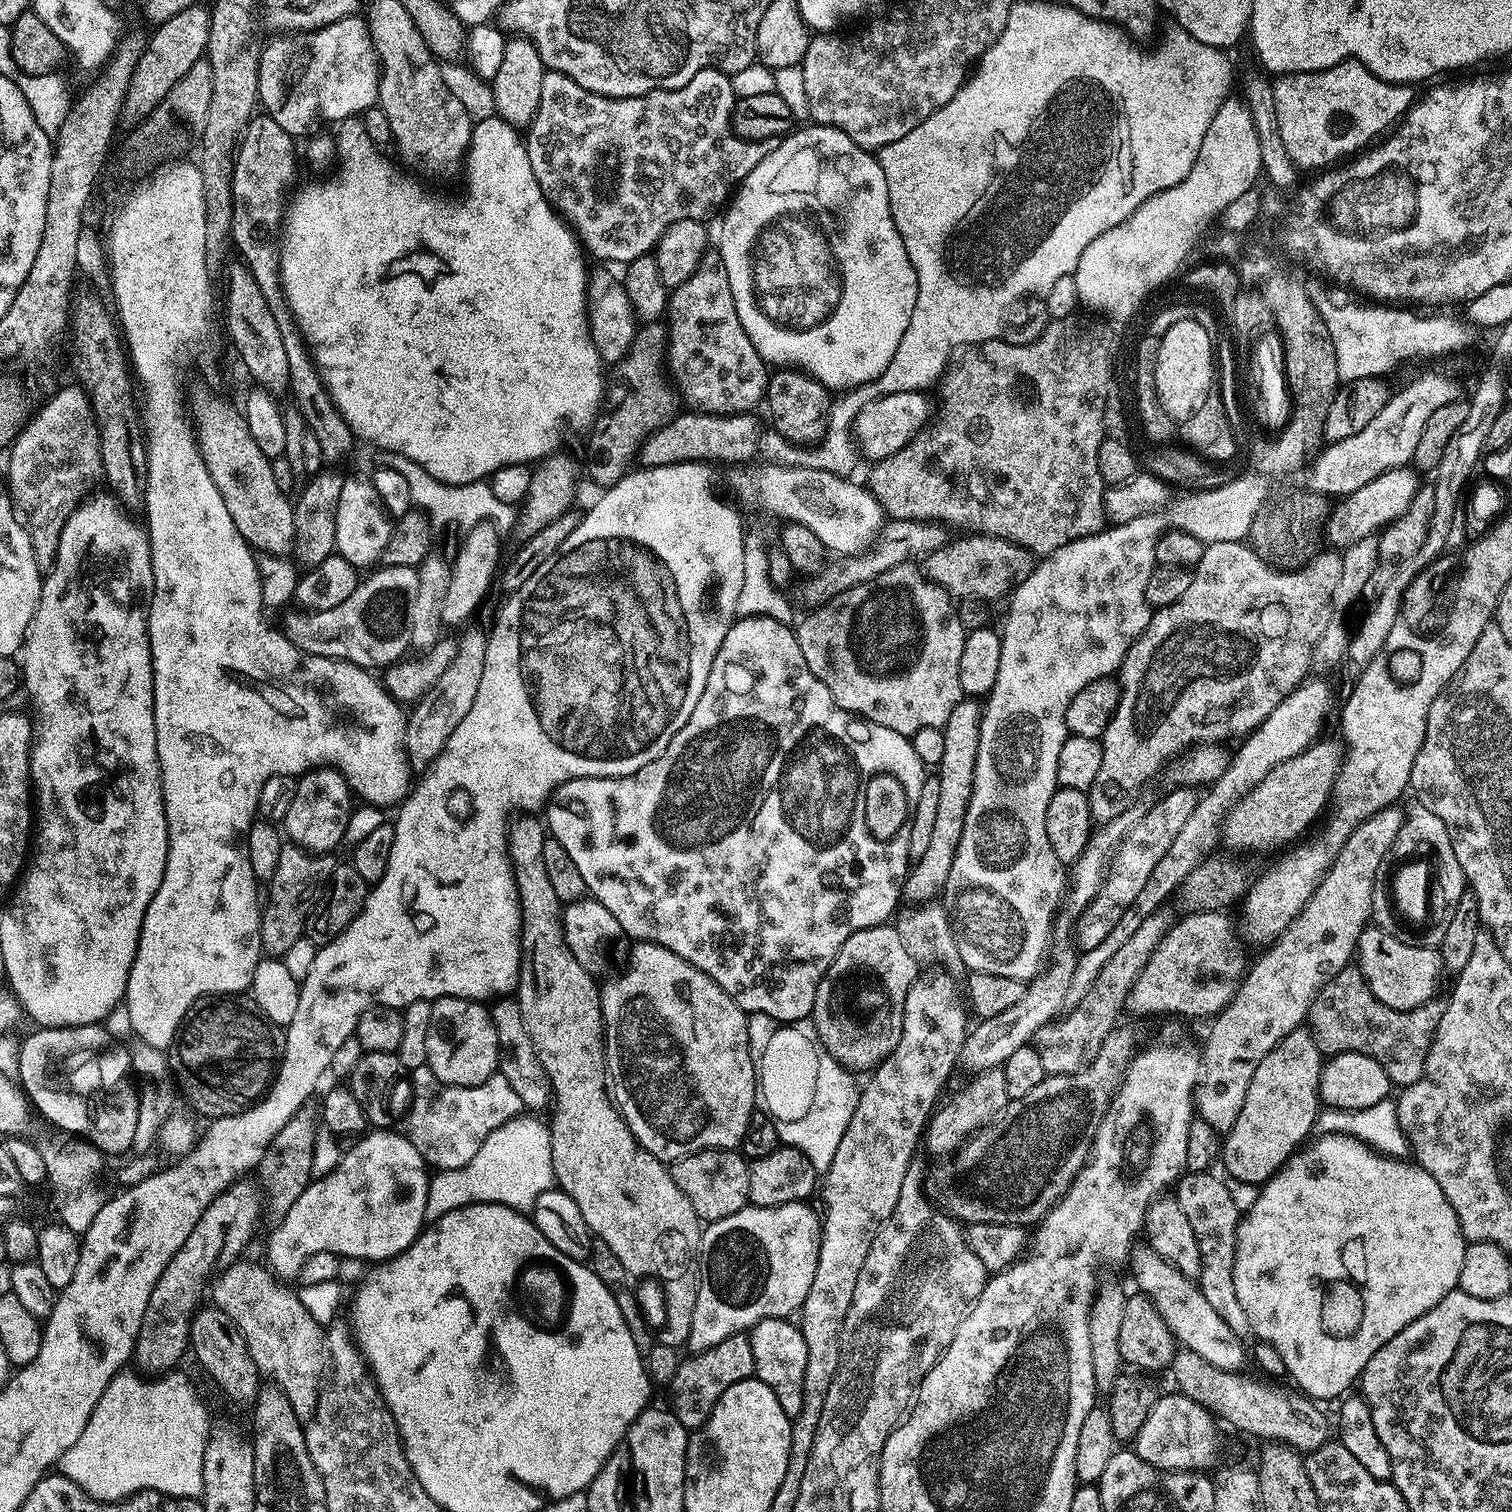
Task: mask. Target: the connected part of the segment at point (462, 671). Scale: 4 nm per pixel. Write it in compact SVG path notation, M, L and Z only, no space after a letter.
M465 627L459 633L460 649L457 657L447 667L442 678L439 678L436 687L416 701L411 709L413 712L407 713L408 725L406 726L404 750L409 769L413 773L423 774L428 771L428 767L436 761L438 754L446 746L450 734L454 734L454 726L458 726L458 722L466 718L470 706L474 706L474 698L478 695L478 682L482 682L488 637L485 629L470 627Z

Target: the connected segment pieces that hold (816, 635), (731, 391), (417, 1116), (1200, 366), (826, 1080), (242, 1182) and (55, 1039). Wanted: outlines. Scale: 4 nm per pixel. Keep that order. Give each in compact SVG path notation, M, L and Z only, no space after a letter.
M915 563L899 564L890 570L886 570L880 576L877 576L872 583L856 582L856 584L835 602L829 603L827 606L817 607L800 625L795 625L794 631L798 646L802 646L802 658L806 658L806 666L810 666L810 674L814 674L814 678L818 678L818 682L822 682L822 686L826 686L826 690L830 690L830 694L834 698L834 702L838 706L842 706L842 710L852 713L853 716L860 717L861 720L869 720L878 726L886 726L886 730L894 730L903 736L912 737L915 732L923 728L943 729L944 723L950 718L950 713L954 711L954 706L958 706L958 702L965 699L962 690L962 682L958 678L958 662L962 662L962 646L964 645L964 637L966 628L960 623L954 615L954 600L942 588L936 587L927 579L921 578Z
M712 254L705 255L702 264L682 286L671 289L668 297L666 364L683 399L685 396L692 403L689 405L718 416L748 414L759 400L761 403L765 399L770 372L758 350L754 350L754 342L750 342L746 330L742 330L742 322L738 322L738 310L734 310L734 294L730 294L730 278L726 278L724 265Z
M427 1066L411 1069L412 1109L404 1120L403 1135L422 1154L425 1165L436 1170L461 1168L478 1154L478 1146L508 1120L525 1111L522 1098L514 1094L510 1082L502 1075L486 1078L478 1086L463 1088L443 1084Z
M1196 320L1174 323L1166 330L1162 342L1158 346L1156 358L1156 383L1160 385L1160 396L1164 405L1174 416L1192 414L1204 400L1210 372L1218 372L1218 364L1214 359L1214 342L1208 329Z
M751 1013L748 1045L756 1067L758 1100L776 1123L780 1144L802 1150L816 1173L827 1172L856 1109L858 1088L852 1085L853 1075L826 1050L811 1018L777 1022L766 1014Z
M241 1178L218 1194L210 1206L206 1206L202 1218L198 1218L198 1226L194 1226L194 1230L190 1230L190 1238L182 1242L182 1250L170 1258L166 1270L162 1270L162 1278L158 1278L158 1286L154 1286L154 1294L150 1294L140 1332L136 1335L135 1363L154 1368L154 1372L160 1374L175 1369L184 1352L186 1356L190 1348L188 1335L192 1317L201 1303L200 1291L203 1288L205 1291L212 1266L233 1263L239 1257L236 1255L251 1242L260 1224L264 1204L266 1208L266 1196L260 1190L259 1183L251 1184L248 1178Z
M87 1024L73 1028L42 1028L29 1034L20 1044L20 1075L18 1083L24 1090L33 1109L40 1112L56 1128L73 1132L76 1138L87 1142L109 1157L129 1151L134 1142L134 1130L138 1130L138 1095L134 1083L132 1063L128 1049L121 1041L115 1040L103 1026Z

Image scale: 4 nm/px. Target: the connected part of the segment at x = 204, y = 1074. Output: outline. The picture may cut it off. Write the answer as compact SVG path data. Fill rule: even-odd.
M208 998L203 1002L197 1003L189 1008L188 1015L184 1017L180 1029L176 1032L176 1038L172 1042L172 1047L167 1053L168 1067L171 1068L175 1083L184 1091L184 1096L207 1118L215 1118L218 1116L236 1116L239 1112L245 1112L246 1109L252 1107L265 1092L272 1086L272 1079L276 1077L276 1072L280 1068L280 1061L284 1058L284 1033L285 1029L279 1024L270 1022L265 1018L259 1010L253 1010L251 1007L243 1008L236 998Z

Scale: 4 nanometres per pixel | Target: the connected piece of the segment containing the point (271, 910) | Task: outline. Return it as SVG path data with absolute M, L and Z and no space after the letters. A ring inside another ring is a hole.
M295 846L282 848L260 913L260 942L265 953L276 958L283 957L284 952L304 936L308 911L316 903L322 885L331 877L338 863L337 857L334 857L332 854L313 854Z

